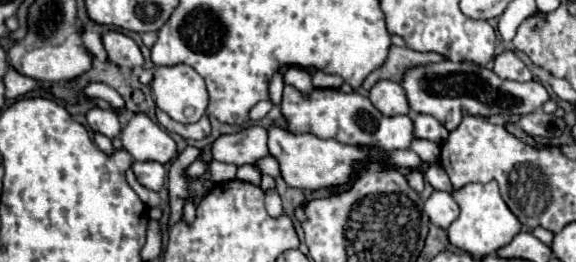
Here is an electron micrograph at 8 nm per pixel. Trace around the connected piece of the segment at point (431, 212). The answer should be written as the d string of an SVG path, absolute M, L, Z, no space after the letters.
M434 191L426 203L424 203L424 211L430 217L430 221L442 229L448 229L450 223L458 217L458 203L452 199L450 193L446 191Z

